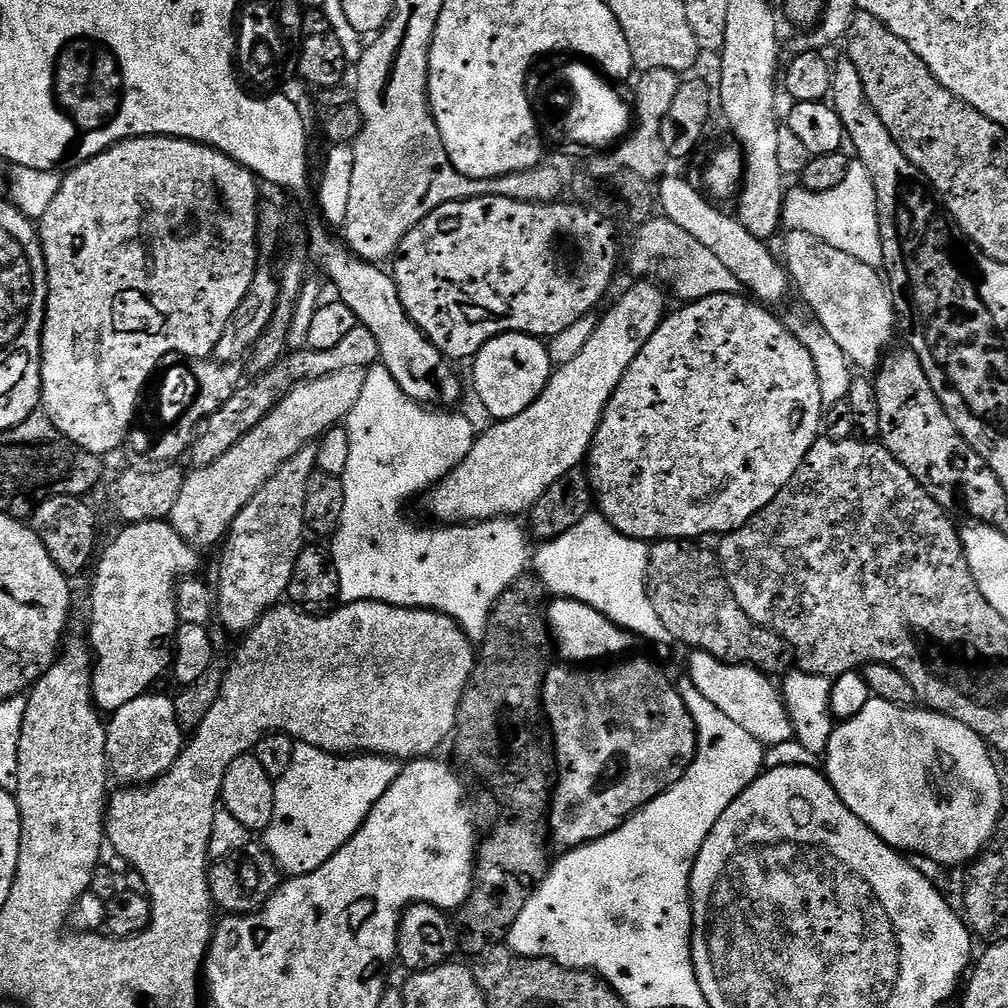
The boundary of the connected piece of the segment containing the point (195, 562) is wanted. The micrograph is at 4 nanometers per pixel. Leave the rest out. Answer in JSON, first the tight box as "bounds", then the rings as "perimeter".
{"bounds":[87,520,201,714],"perimeter":[[[151,520],[150,522],[142,522],[141,524],[130,524],[121,527],[121,532],[113,538],[108,544],[108,549],[99,557],[98,563],[95,565],[96,577],[92,580],[92,625],[89,626],[87,635],[90,637],[90,647],[94,657],[94,667],[92,669],[92,697],[96,700],[96,707],[101,713],[111,714],[117,712],[122,706],[126,706],[126,702],[134,702],[134,698],[145,695],[149,691],[148,688],[163,672],[167,673],[170,668],[170,648],[169,645],[160,644],[164,639],[175,637],[178,627],[176,619],[176,585],[181,580],[191,577],[192,572],[200,564],[201,553],[186,543],[177,532],[172,529],[171,523],[162,520]]]}

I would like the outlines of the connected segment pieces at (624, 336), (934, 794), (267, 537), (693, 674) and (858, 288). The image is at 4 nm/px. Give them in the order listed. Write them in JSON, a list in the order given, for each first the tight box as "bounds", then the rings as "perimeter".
[{"bounds":[426,282,666,526],"perimeter":[[[636,282],[636,285],[609,310],[599,317],[594,334],[590,334],[590,342],[582,346],[578,358],[559,365],[548,379],[542,394],[522,414],[509,420],[498,420],[489,423],[489,428],[477,435],[470,454],[454,471],[433,485],[426,494],[428,512],[433,521],[444,526],[468,526],[473,522],[491,522],[501,518],[516,518],[526,514],[570,470],[581,467],[585,463],[592,439],[600,425],[602,414],[630,362],[638,358],[642,346],[650,342],[654,330],[663,322],[666,315],[664,296],[661,289],[652,282]]]},{"bounds":[826,698,1005,865],"perimeter":[[[875,698],[869,700],[859,714],[835,725],[826,751],[826,759],[828,758],[826,775],[828,781],[834,786],[838,798],[842,798],[842,802],[847,808],[855,816],[862,818],[862,822],[866,822],[866,826],[870,826],[870,830],[874,830],[874,834],[878,834],[878,838],[882,838],[890,847],[903,850],[905,853],[917,852],[920,856],[929,856],[936,864],[965,863],[964,865],[967,865],[969,862],[975,861],[976,857],[987,848],[988,841],[996,833],[996,824],[1005,811],[1004,784],[1000,781],[999,770],[996,769],[997,761],[988,745],[984,743],[984,739],[974,730],[970,730],[970,726],[962,726],[962,722],[949,716],[943,716],[940,712],[931,710],[919,712],[918,709],[919,707],[916,706],[901,706]]]},{"bounds":[214,444,316,634],"perimeter":[[[307,444],[298,450],[298,454],[294,454],[294,458],[290,458],[290,462],[280,467],[278,474],[274,474],[274,478],[270,478],[270,482],[266,482],[266,486],[262,486],[262,490],[258,490],[258,494],[246,502],[246,506],[242,506],[238,518],[234,518],[228,527],[228,535],[224,537],[219,549],[220,581],[214,584],[214,612],[218,624],[220,620],[226,631],[237,634],[249,632],[270,609],[277,607],[287,597],[290,578],[294,578],[294,566],[301,550],[306,547],[306,482],[310,482],[315,471],[316,444]]]},{"bounds":[689,651,792,748],"perimeter":[[[693,651],[689,656],[691,656],[690,678],[693,684],[715,707],[713,709],[719,715],[733,719],[738,726],[742,727],[742,730],[746,730],[748,734],[754,736],[756,741],[768,748],[784,744],[791,738],[792,728],[784,704],[773,686],[775,683],[769,677],[765,676],[763,672],[759,672],[756,668],[748,665],[724,663],[720,659],[716,659],[713,655],[706,654],[705,652]]]},{"bounds":[782,232,898,369],"perimeter":[[[788,232],[785,237],[782,263],[788,270],[795,291],[797,288],[801,298],[808,303],[809,310],[813,312],[809,313],[816,323],[824,327],[826,334],[830,334],[830,338],[834,338],[838,346],[842,346],[842,354],[846,354],[846,358],[857,369],[879,369],[886,355],[884,347],[891,342],[892,335],[895,334],[896,328],[898,329],[896,307],[892,304],[892,293],[885,277],[877,269],[866,266],[866,262],[858,262],[858,258],[850,258],[850,254],[814,238],[814,234]]]}]

